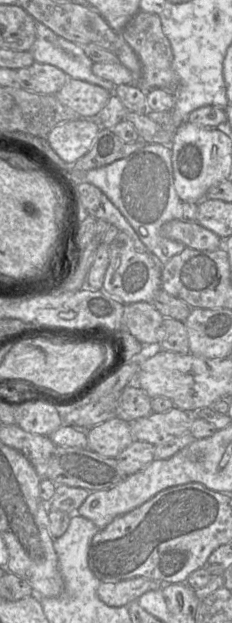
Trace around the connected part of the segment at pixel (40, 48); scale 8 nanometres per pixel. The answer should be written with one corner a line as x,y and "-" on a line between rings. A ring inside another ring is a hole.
35,20
36,40
29,52
35,62
50,64
65,72
69,79
78,79
98,85
114,95
116,85
92,72
94,62
82,47
55,34

